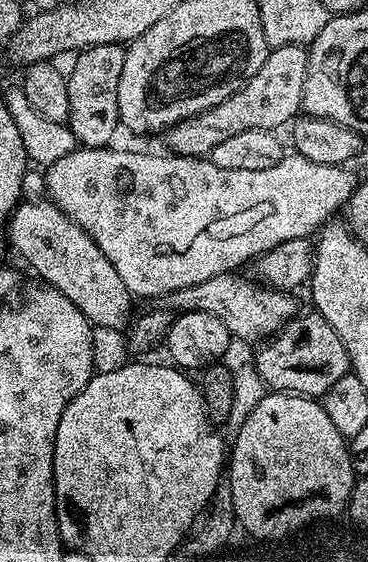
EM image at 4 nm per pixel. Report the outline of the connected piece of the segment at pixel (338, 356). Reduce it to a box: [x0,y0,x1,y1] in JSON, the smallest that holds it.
[252,310,352,398]

